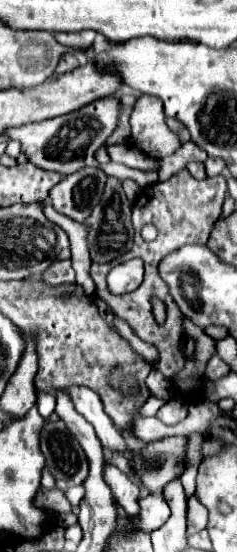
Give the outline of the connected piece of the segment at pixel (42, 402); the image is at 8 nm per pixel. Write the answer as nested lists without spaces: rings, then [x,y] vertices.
[[[37,390],[37,408],[39,408],[39,414],[49,420],[53,410],[55,410],[55,396],[51,396],[49,392],[41,392]]]

